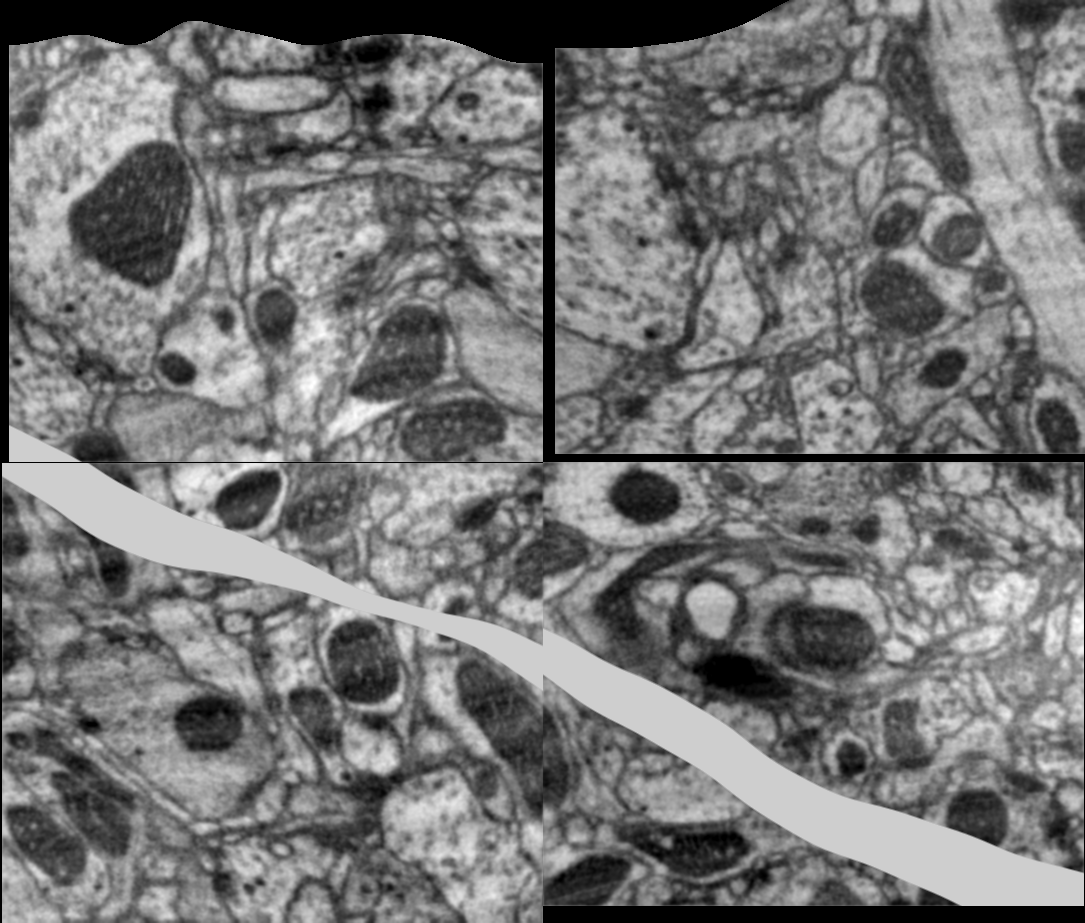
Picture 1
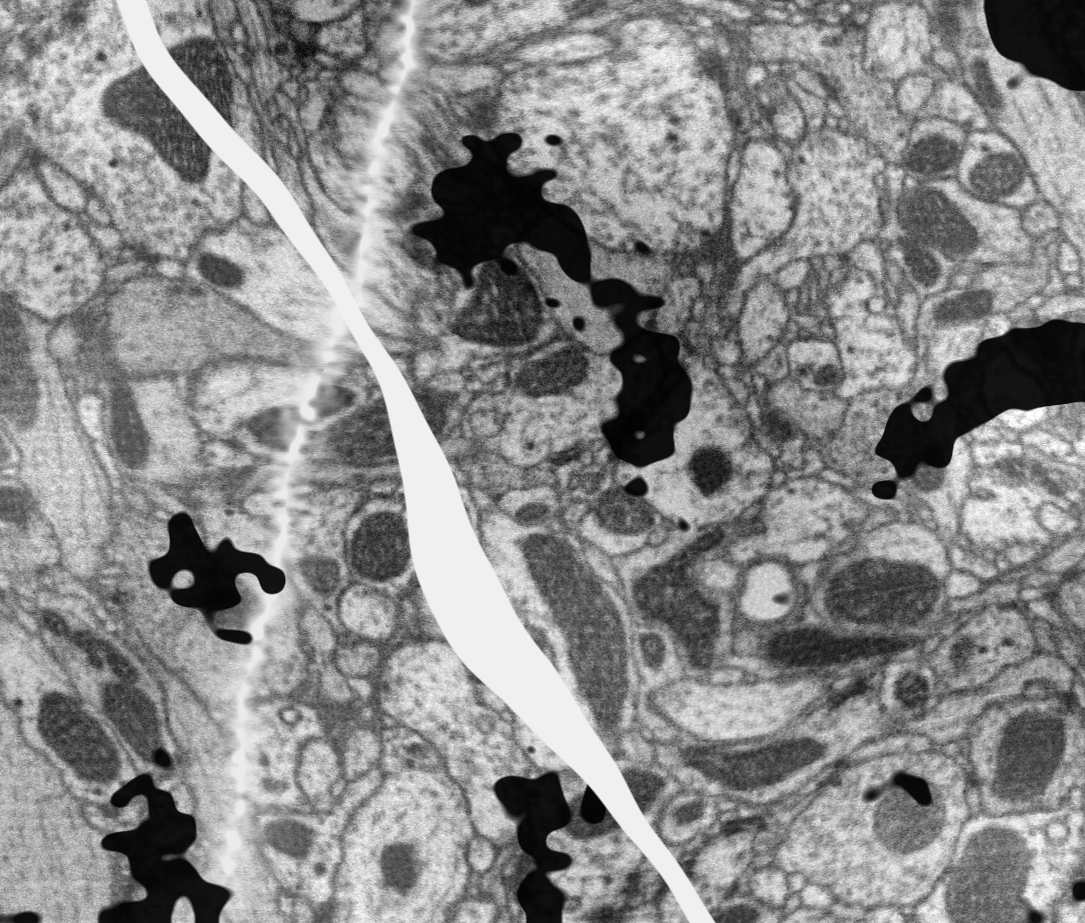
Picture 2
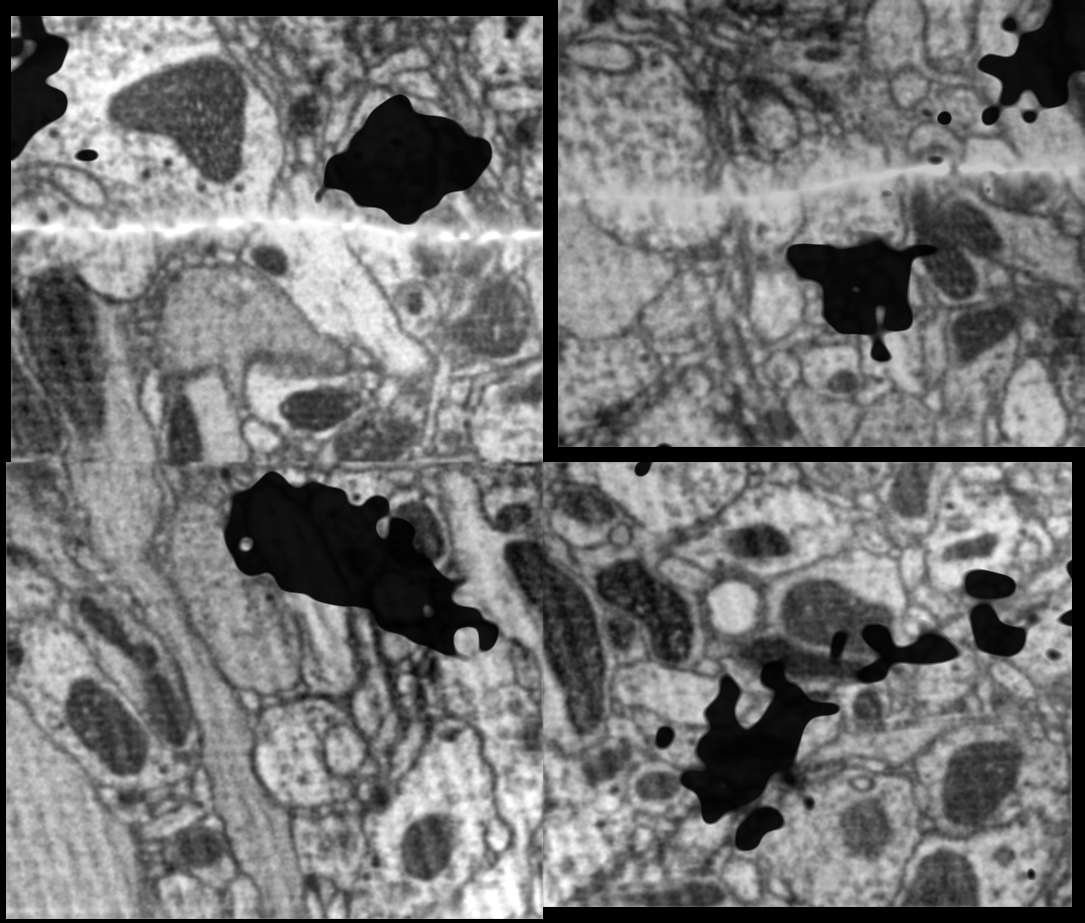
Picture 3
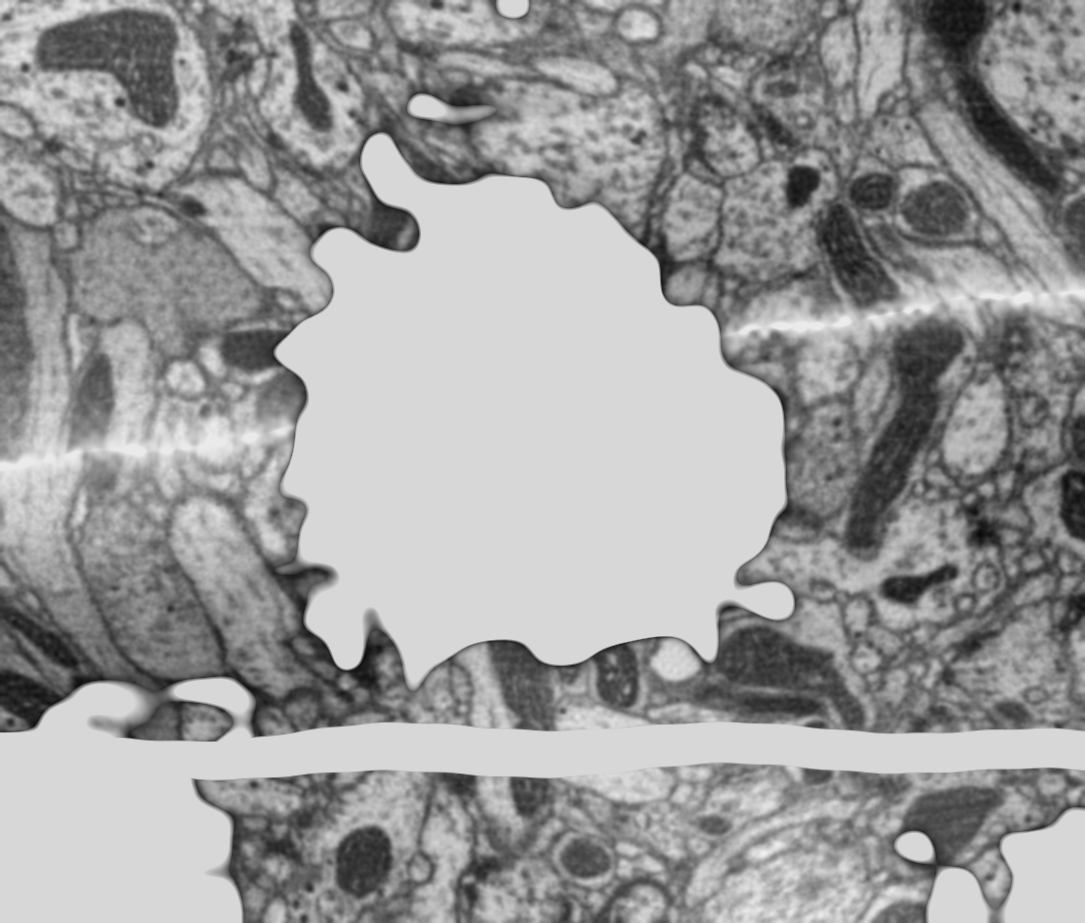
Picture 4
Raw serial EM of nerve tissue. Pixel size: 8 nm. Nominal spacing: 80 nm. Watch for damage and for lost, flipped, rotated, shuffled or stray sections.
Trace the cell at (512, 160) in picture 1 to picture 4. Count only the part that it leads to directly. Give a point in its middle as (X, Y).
(585, 76)

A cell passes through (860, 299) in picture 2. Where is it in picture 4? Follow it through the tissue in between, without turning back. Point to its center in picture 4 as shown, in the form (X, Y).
(826, 367)

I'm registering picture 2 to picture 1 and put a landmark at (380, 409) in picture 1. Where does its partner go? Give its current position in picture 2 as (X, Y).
(487, 353)

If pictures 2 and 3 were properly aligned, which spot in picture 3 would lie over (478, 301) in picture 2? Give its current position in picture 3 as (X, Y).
(468, 312)

